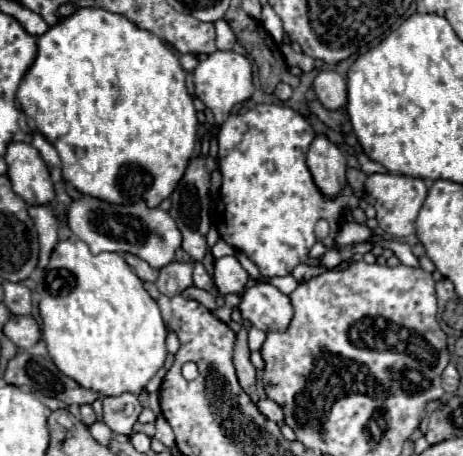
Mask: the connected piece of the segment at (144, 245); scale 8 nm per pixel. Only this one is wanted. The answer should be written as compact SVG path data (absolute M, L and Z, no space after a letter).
M79 197L67 209L67 227L71 233L85 241L93 253L133 253L147 261L151 267L161 269L173 261L175 251L181 247L181 233L167 211L151 209L143 201L133 205L113 205L97 197Z

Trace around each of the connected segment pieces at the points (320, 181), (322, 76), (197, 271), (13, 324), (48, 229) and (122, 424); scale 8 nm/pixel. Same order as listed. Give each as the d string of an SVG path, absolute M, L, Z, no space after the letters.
M327 137L313 139L307 153L307 167L313 175L317 189L327 199L335 199L345 189L347 185L345 157Z
M333 69L320 70L313 82L313 88L321 105L329 111L337 111L347 103L345 79Z
M195 263L195 269L193 269L193 285L197 289L205 289L205 291L211 289L211 277L209 277L209 273L205 271L205 267L201 263Z
M13 315L13 317L5 323L3 333L5 333L21 351L31 349L31 347L41 339L39 325L35 323L33 317L19 317L19 315Z
M33 205L29 207L29 217L33 219L37 233L39 233L39 267L45 267L49 263L49 255L53 247L57 245L57 221L49 205Z
M133 393L103 399L103 421L115 435L131 437L139 413L141 403Z

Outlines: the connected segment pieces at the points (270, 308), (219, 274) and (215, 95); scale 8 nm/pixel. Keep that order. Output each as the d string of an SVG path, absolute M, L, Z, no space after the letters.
M257 283L241 293L239 303L243 319L263 331L285 329L293 317L293 307L287 295L269 283Z
M221 257L215 261L213 279L219 293L229 295L229 293L241 293L245 289L249 275L235 257Z
M215 51L205 61L201 61L199 67L193 71L193 87L195 87L195 95L213 111L215 123L221 125L237 103L243 103L253 95L251 63L247 61L247 57L239 53Z

